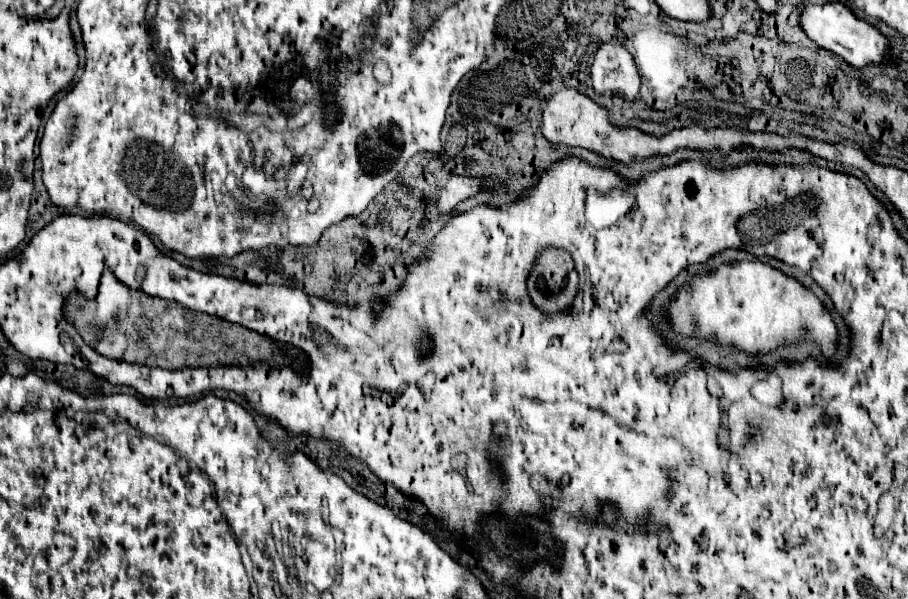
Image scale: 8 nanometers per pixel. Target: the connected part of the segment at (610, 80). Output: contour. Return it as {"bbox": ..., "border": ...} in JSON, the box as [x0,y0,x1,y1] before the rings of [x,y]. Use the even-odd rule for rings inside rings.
{"bbox":[592,42,640,100],"border":[[[614,42],[598,48],[592,64],[592,86],[600,94],[622,94],[630,100],[638,96],[640,76],[626,48]]]}

